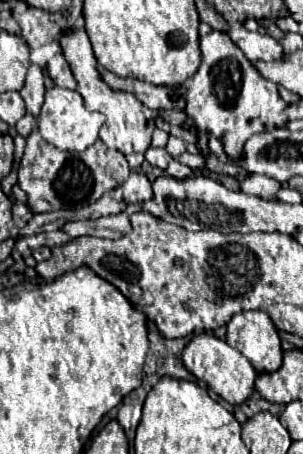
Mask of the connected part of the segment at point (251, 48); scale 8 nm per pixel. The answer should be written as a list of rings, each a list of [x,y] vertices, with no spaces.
[[[232,24],[228,34],[230,34],[230,40],[252,62],[274,62],[274,60],[282,60],[284,58],[282,44],[278,40],[270,38],[268,34],[248,32],[242,24]]]

